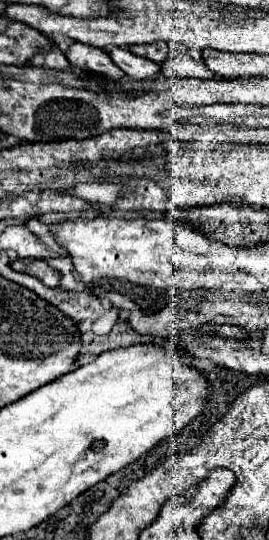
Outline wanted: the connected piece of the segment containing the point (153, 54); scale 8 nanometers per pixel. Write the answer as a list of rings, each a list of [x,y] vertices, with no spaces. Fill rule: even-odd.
[[[154,42],[154,44],[138,44],[138,46],[130,46],[128,48],[132,54],[148,58],[156,64],[164,64],[170,56],[170,46],[168,42]]]

